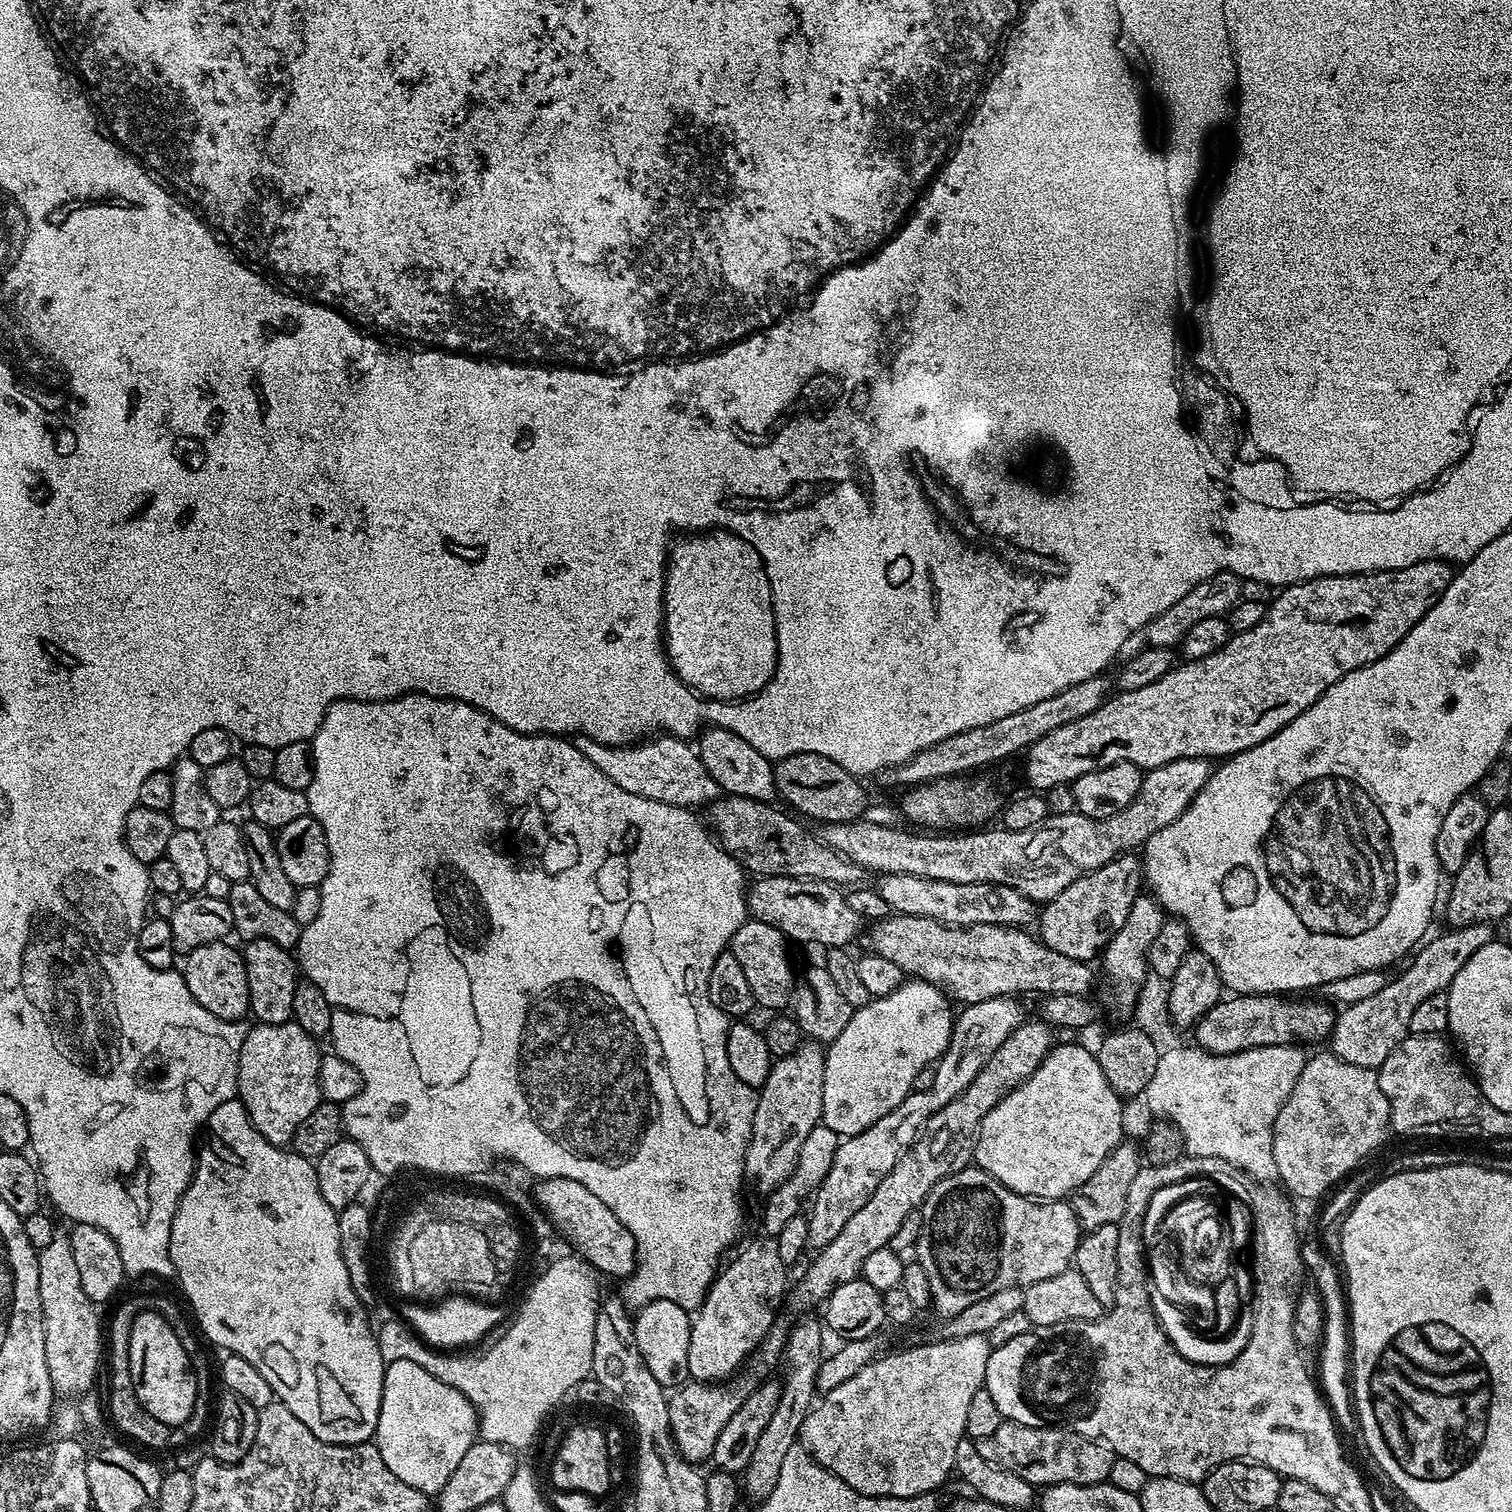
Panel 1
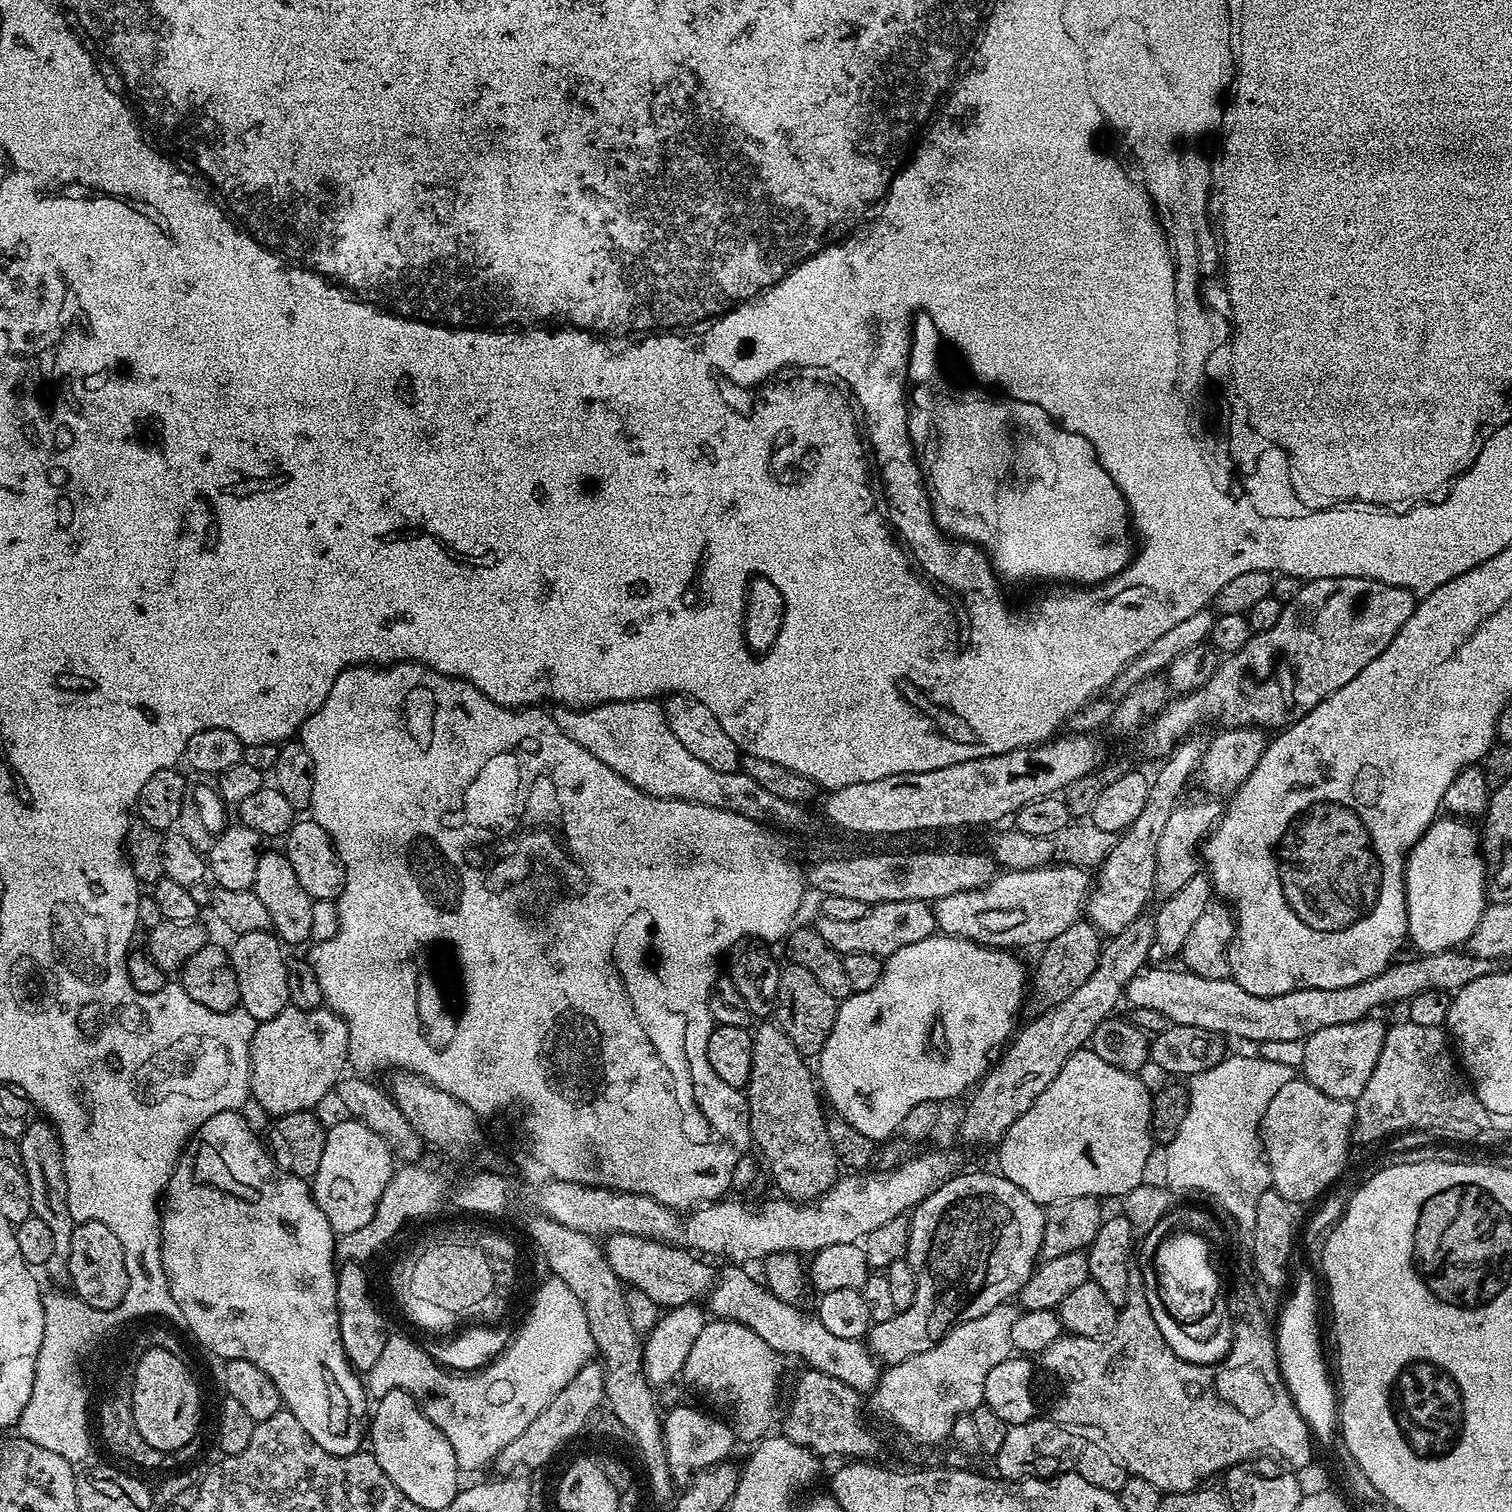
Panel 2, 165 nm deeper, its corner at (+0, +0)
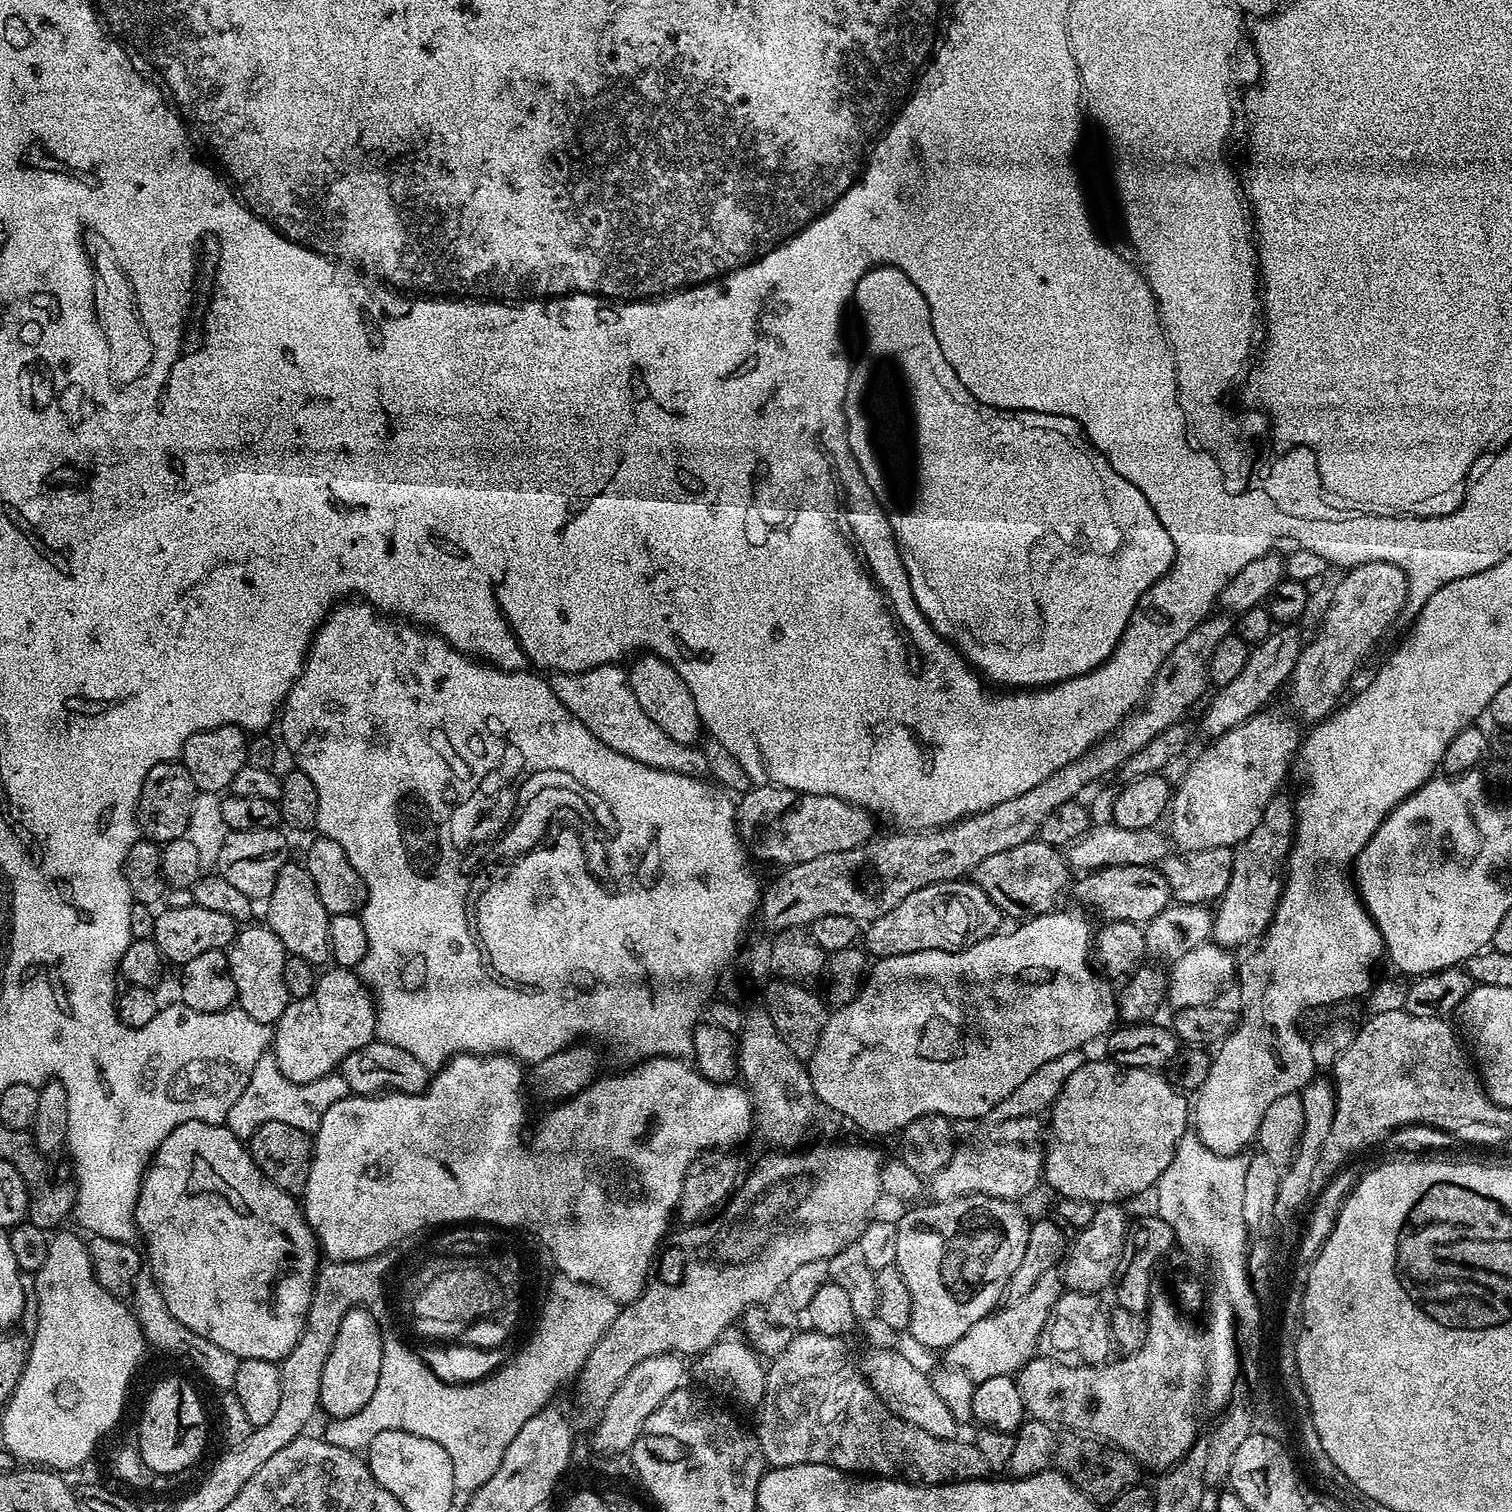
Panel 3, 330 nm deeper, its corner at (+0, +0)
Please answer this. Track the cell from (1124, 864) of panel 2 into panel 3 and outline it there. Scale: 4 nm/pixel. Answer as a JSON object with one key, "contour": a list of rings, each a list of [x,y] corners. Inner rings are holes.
{"contour":[[[1280,626],[1266,638],[1266,642],[1255,645],[1249,651],[1246,660],[1246,667],[1234,682],[1226,682],[1226,686],[1216,688],[1211,693],[1207,701],[1208,709],[1204,712],[1204,717],[1200,720],[1200,728],[1208,735],[1208,738],[1215,738],[1234,730],[1242,722],[1255,716],[1257,712],[1267,709],[1268,703],[1272,700],[1272,695],[1276,691],[1283,689],[1288,680],[1292,677],[1294,666],[1300,657],[1300,651],[1304,649],[1305,637],[1300,637],[1299,627]]]}

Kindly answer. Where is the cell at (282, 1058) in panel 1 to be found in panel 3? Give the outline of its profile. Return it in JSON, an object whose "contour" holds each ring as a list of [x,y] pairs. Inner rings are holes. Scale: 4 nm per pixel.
{"contour":[[[332,966],[329,972],[321,971],[317,975],[314,990],[310,990],[306,998],[289,1002],[282,1018],[276,1020],[270,1054],[278,1062],[278,1070],[282,1070],[282,1074],[286,1074],[290,1082],[298,1082],[303,1086],[306,1082],[314,1082],[337,1071],[348,1054],[353,1054],[354,1050],[372,1042],[375,1034],[376,1005],[368,987],[353,969]]]}

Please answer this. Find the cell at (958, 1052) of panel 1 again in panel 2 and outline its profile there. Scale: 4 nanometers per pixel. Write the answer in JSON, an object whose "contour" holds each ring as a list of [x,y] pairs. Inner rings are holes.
{"contour":[[[1081,918],[1070,926],[1070,930],[1062,930],[1058,938],[1051,940],[1049,944],[1043,945],[1040,956],[1040,965],[1036,968],[1036,973],[1031,973],[1030,988],[1036,993],[1031,993],[1030,1008],[1032,1012],[1039,1014],[1047,1012],[1058,1002],[1070,998],[1082,982],[1094,974],[1094,970],[1100,965],[1100,949],[1102,947],[1102,933],[1100,929],[1094,927],[1087,919]]]}

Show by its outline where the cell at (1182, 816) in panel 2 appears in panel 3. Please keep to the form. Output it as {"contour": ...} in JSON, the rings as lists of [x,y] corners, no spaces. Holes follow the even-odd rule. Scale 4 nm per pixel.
{"contour":[[[1261,710],[1246,722],[1234,726],[1234,730],[1215,737],[1214,742],[1209,743],[1212,745],[1185,770],[1184,781],[1175,785],[1170,801],[1170,836],[1177,849],[1197,852],[1207,848],[1232,848],[1241,844],[1250,830],[1258,826],[1266,806],[1281,791],[1280,783],[1288,772],[1288,764],[1290,768],[1302,743],[1302,732],[1296,729],[1297,721],[1291,715],[1271,712]]]}

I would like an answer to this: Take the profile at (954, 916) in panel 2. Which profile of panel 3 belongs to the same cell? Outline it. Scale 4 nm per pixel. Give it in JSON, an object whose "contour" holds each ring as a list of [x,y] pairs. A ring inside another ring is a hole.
{"contour":[[[1110,865],[1105,868],[1098,868],[1095,871],[1089,871],[1081,875],[1081,880],[1074,884],[1076,896],[1084,904],[1089,904],[1092,908],[1097,908],[1105,917],[1105,921],[1129,920],[1131,924],[1141,926],[1153,920],[1160,911],[1173,903],[1172,891],[1166,882],[1166,878],[1161,874],[1159,867],[1148,867],[1146,865]]]}

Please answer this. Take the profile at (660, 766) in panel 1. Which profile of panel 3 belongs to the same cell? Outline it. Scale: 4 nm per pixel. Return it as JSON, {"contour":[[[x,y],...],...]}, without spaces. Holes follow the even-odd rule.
{"contour":[[[615,663],[599,664],[585,672],[553,672],[547,677],[550,690],[598,742],[606,742],[610,750],[618,750],[618,754],[626,754],[626,758],[634,758],[634,762],[642,762],[646,766],[654,766],[658,770],[670,770],[674,774],[686,774],[701,778],[709,775],[706,758],[699,747],[674,742],[666,730],[659,728],[642,706],[638,706],[638,698],[634,698],[634,690],[628,685],[628,673],[622,667],[615,668]]]}

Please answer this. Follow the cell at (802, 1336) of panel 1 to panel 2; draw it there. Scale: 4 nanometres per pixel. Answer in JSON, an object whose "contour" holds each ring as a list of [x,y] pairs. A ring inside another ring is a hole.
{"contour":[[[775,1022],[761,1024],[764,1025],[752,1032],[754,1062],[750,1066],[750,1078],[746,1089],[752,1142],[757,1149],[760,1147],[761,1154],[768,1162],[772,1180],[780,1191],[777,1193],[783,1199],[793,1200],[795,1204],[811,1204],[836,1185],[842,1172],[842,1165],[834,1150],[834,1142],[830,1142],[830,1134],[826,1134],[825,1109],[820,1108],[822,1096],[818,1091],[818,1080],[813,1069],[812,1072],[808,1069],[809,1061],[796,1049],[794,1042],[786,1038],[779,1024]]]}

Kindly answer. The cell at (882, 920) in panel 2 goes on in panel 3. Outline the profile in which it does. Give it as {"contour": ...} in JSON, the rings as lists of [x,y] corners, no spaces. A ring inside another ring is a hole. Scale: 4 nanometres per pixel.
{"contour":[[[971,879],[943,880],[906,894],[894,910],[886,910],[886,914],[871,921],[863,933],[862,944],[876,958],[922,950],[956,952],[995,936],[1002,928],[1000,920],[1000,907]]]}

